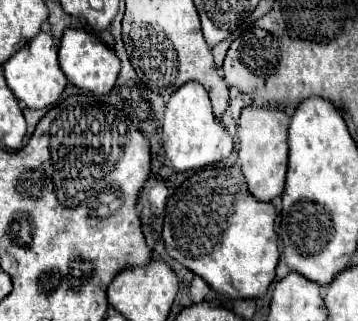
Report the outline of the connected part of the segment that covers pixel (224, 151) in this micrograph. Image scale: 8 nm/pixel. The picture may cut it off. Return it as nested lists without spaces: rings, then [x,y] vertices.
[[[198,83],[182,85],[168,101],[162,121],[162,145],[174,171],[198,171],[226,159],[234,149],[234,139],[212,115],[208,93]]]

